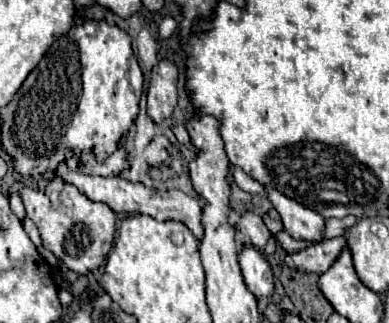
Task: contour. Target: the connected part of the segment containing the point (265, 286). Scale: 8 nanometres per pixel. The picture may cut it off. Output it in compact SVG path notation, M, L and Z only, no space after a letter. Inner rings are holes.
M242 248L238 260L248 290L256 298L270 298L274 292L274 272L264 254L256 248Z

